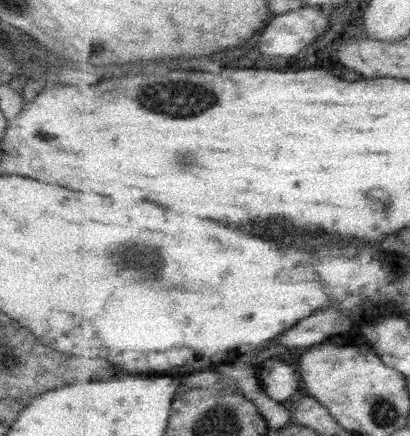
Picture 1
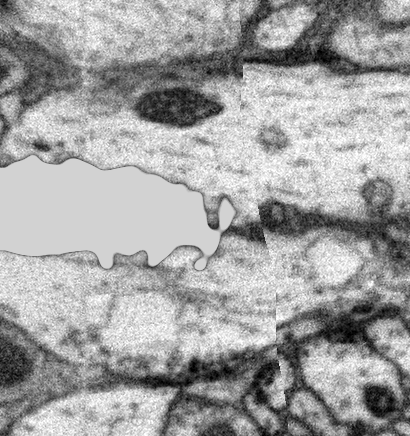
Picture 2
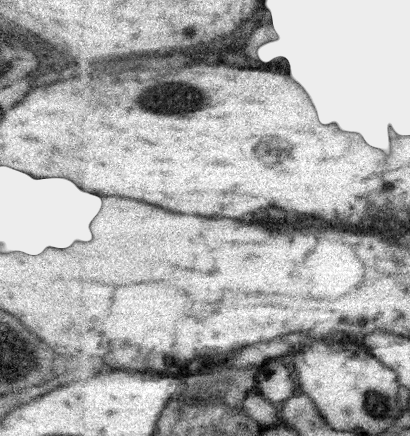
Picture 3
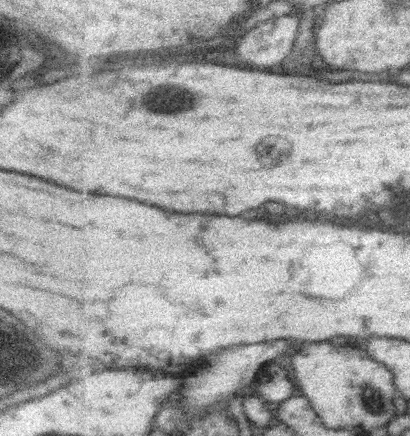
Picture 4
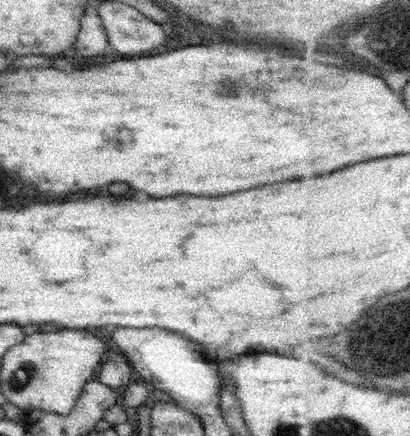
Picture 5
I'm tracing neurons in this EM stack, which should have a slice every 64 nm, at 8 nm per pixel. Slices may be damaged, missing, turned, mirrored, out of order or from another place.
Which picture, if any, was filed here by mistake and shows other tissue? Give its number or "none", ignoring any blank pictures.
none

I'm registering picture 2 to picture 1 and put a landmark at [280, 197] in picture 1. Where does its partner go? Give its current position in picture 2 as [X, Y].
[280, 189]

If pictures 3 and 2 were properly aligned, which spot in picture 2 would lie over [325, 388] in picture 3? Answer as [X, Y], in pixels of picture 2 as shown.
[325, 380]

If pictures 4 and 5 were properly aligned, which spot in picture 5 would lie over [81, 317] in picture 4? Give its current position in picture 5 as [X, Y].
[310, 303]

